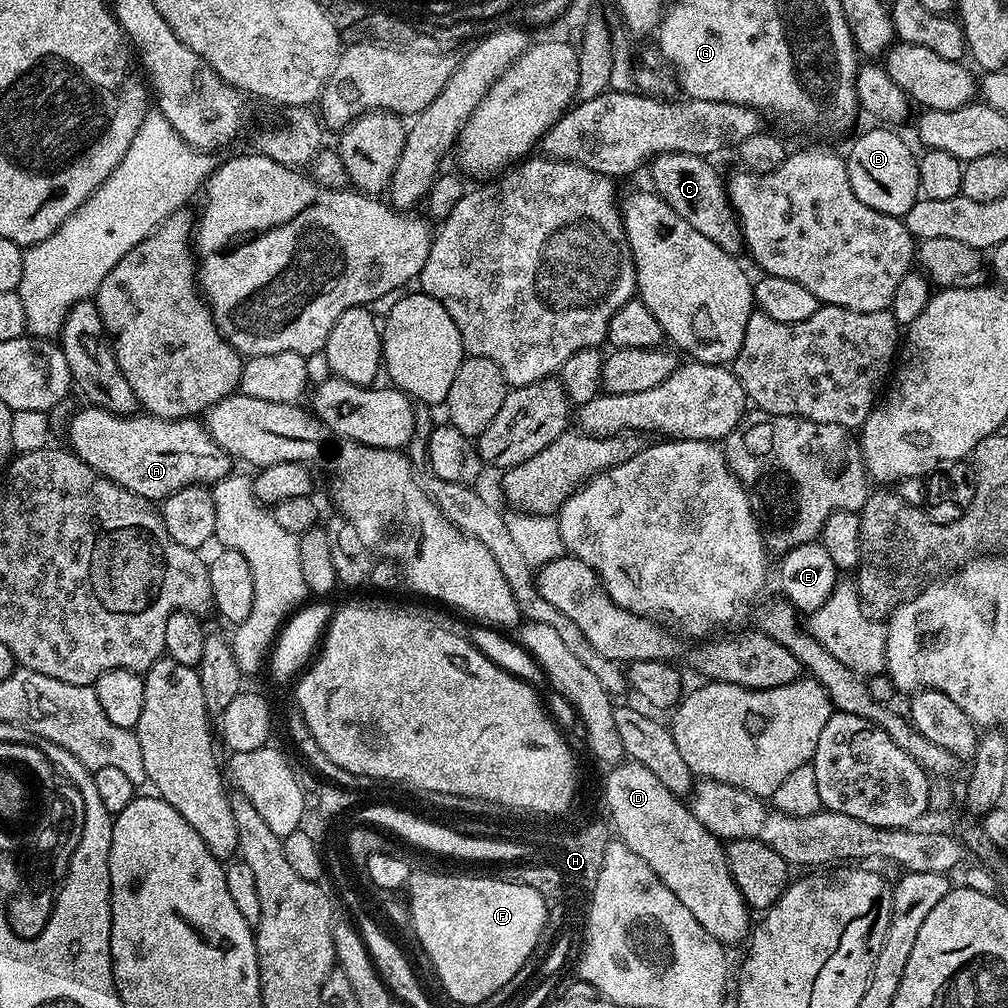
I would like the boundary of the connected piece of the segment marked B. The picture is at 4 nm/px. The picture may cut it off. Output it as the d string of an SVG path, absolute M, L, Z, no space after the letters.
M872 126L869 132L864 132L852 144L852 149L846 152L846 163L848 166L848 177L850 178L850 186L854 190L854 194L858 194L858 202L866 202L866 206L870 206L870 210L878 210L882 214L890 214L891 216L904 217L910 210L910 206L914 206L914 202L921 199L920 195L920 179L918 178L917 153L912 153L912 148L899 136L899 131L893 130L888 126Z

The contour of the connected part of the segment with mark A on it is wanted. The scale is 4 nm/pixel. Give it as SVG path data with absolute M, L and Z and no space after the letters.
M84 406L72 420L72 433L69 434L68 440L71 451L95 472L101 472L115 484L120 484L126 490L153 502L162 502L170 494L189 488L191 484L211 486L233 471L233 457L229 456L226 450L222 450L218 442L214 442L207 427L196 418L163 420L147 414L116 416L105 408Z

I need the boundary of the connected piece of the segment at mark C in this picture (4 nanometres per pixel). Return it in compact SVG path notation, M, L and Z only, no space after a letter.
M663 152L650 162L648 171L650 170L653 182L650 188L663 198L666 206L674 210L674 214L678 214L678 218L690 222L690 226L694 226L698 234L706 234L710 242L722 246L722 250L736 254L742 248L740 222L736 219L731 200L728 199L725 177L720 176L711 164L707 157L685 152Z

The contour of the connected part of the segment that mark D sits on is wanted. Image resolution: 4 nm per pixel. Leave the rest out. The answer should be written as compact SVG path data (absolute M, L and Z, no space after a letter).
M621 762L611 769L604 780L611 826L619 843L625 844L702 922L702 930L725 946L743 941L750 932L750 909L730 874L728 853L719 836L714 835L698 818L691 807L676 796L646 766Z

